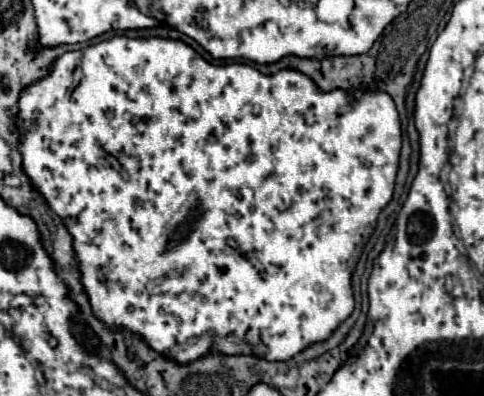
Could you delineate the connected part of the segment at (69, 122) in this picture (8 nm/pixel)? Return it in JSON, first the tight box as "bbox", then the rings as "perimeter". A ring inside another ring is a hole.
{"bbox":[18,37,402,363],"perimeter":[[[114,37],[114,39],[108,39],[108,41],[102,41],[98,45],[92,45],[88,49],[82,49],[82,51],[70,51],[70,53],[64,53],[60,59],[54,61],[52,65],[52,73],[50,77],[22,89],[22,95],[20,95],[20,115],[18,115],[18,121],[20,121],[20,127],[22,127],[22,143],[20,143],[20,153],[22,153],[22,165],[24,165],[24,171],[28,173],[30,181],[38,187],[38,191],[46,197],[50,209],[62,217],[68,225],[68,231],[72,233],[74,237],[74,251],[76,251],[76,259],[78,259],[78,265],[80,265],[80,271],[82,271],[82,285],[90,297],[90,303],[92,303],[92,311],[96,317],[100,317],[104,323],[108,323],[110,327],[126,327],[134,333],[138,333],[152,349],[170,355],[172,359],[180,361],[180,363],[188,363],[188,361],[194,361],[198,357],[202,357],[204,353],[208,353],[210,349],[210,335],[214,337],[214,347],[222,353],[254,353],[258,357],[264,357],[268,361],[286,361],[290,357],[294,357],[298,351],[302,351],[304,347],[308,347],[310,343],[314,341],[322,341],[326,339],[336,327],[338,323],[342,323],[354,309],[354,299],[352,299],[352,285],[350,285],[350,273],[362,253],[362,247],[368,239],[368,235],[372,233],[374,229],[374,223],[376,223],[376,217],[378,213],[382,211],[382,207],[390,201],[392,197],[392,189],[394,189],[394,179],[396,179],[396,171],[398,171],[398,155],[400,155],[400,143],[402,143],[402,137],[400,137],[400,121],[398,121],[398,111],[396,111],[396,105],[394,101],[390,99],[390,95],[384,95],[384,93],[372,93],[372,91],[366,91],[362,95],[364,99],[360,101],[352,101],[352,99],[344,99],[344,91],[332,91],[332,93],[320,93],[314,85],[312,79],[308,79],[306,75],[298,73],[298,71],[280,71],[278,75],[274,77],[266,77],[262,73],[258,73],[256,69],[248,67],[248,65],[240,65],[240,63],[234,63],[234,65],[210,65],[208,61],[204,61],[192,47],[188,47],[186,43],[182,41],[172,41],[172,39],[160,39],[160,37],[152,37],[152,39],[128,39],[128,37]],[[180,279],[194,279],[192,289],[184,289],[184,291],[190,291],[190,293],[170,293],[168,291],[168,285],[172,283],[180,283]]]}

